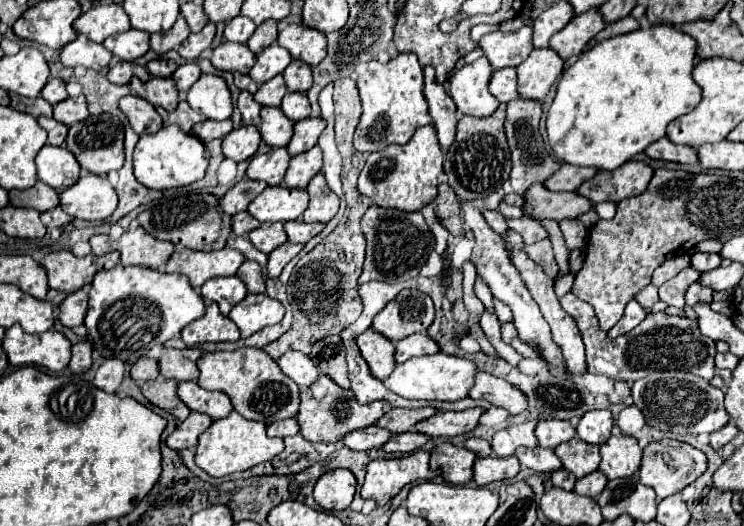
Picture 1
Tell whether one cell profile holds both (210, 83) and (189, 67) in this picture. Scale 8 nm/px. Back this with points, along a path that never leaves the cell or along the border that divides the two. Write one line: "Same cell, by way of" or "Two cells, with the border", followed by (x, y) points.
Two cells, with the border (184, 98), (192, 84), (203, 73)

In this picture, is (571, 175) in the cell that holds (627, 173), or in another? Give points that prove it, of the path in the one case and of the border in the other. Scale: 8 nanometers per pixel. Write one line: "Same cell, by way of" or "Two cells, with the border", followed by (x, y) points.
Two cells, with the border (575, 192), (578, 188), (580, 188), (580, 186), (584, 182), (587, 182), (588, 180), (590, 180), (590, 178), (593, 178), (597, 174), (597, 171)

